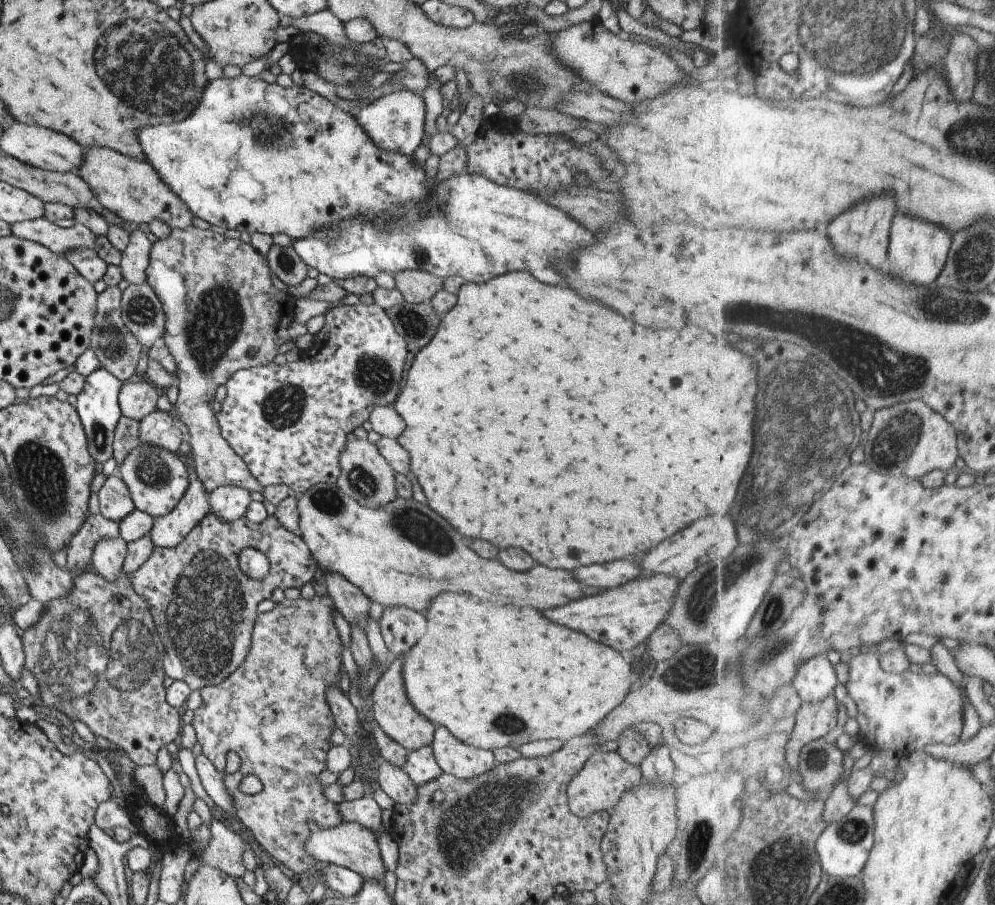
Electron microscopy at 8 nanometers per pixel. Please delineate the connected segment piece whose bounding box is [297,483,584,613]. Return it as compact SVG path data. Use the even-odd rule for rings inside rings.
M315 484L297 500L299 514L298 536L305 542L311 557L314 559L316 572L314 580L321 579L323 574L337 572L352 586L361 590L364 596L381 607L401 606L425 612L429 608L431 598L441 592L475 594L481 600L503 602L517 608L533 608L535 611L551 609L579 600L583 597L582 585L571 578L565 570L549 570L545 566L535 566L525 572L511 572L503 568L495 559L480 558L473 550L467 548L465 540L431 508L415 502L411 497L387 502L381 508L361 506L353 498L349 498L337 488L336 484Z

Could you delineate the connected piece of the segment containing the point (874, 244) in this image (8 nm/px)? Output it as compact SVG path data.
M893 196L873 198L863 204L855 204L850 210L839 214L839 217L830 223L827 235L831 238L835 252L839 256L865 260L871 266L875 266L875 270L888 272L890 269L890 234L896 215Z

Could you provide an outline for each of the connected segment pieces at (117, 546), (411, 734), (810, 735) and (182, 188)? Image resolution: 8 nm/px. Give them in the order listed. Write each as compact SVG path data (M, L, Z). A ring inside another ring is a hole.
M120 537L97 540L91 550L91 569L107 582L113 582L119 576L127 554L125 544Z
M401 655L385 665L370 694L368 703L369 709L373 710L373 722L379 726L387 738L391 738L391 741L401 746L406 752L431 745L435 727L419 712L415 712L413 706L407 702L403 680L401 680Z
M831 694L823 702L804 702L796 712L796 725L786 747L786 758L791 767L796 768L800 761L801 750L814 742L825 738L837 728L839 702Z
M243 75L237 78L225 78L221 76L217 80L209 80L203 86L203 92L199 96L199 102L195 104L195 110L191 114L191 118L185 118L183 122L177 124L169 124L169 126L153 126L153 128L141 128L139 134L139 146L141 146L142 160L145 161L151 170L155 170L155 174L161 178L163 186L167 186L167 190L171 190L171 194L175 194L175 198L179 198L179 202L183 202L183 206L187 206L187 210L207 224L218 226L220 228L237 230L240 233L246 232L248 235L253 233L268 234L285 234L289 238L305 238L307 234L334 226L343 222L343 220L351 220L357 216L367 216L369 222L375 222L377 212L385 214L391 213L394 216L408 216L410 213L418 214L423 208L435 210L435 206L439 206L443 202L443 194L439 194L439 186L434 187L433 182L437 180L425 178L425 170L421 164L415 164L410 156L403 154L391 154L385 150L379 150L366 134L359 128L359 124L355 122L349 113L343 112L341 108L333 106L329 100L319 96L311 90L307 90L301 84L293 84L290 88L281 88L277 84L267 84L258 77L245 77Z

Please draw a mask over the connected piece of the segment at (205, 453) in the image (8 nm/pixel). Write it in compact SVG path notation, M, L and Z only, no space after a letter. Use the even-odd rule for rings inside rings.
M171 228L167 238L150 244L148 264L144 271L146 284L153 290L164 313L163 342L175 362L175 386L179 390L173 404L193 454L195 473L207 493L217 486L234 485L249 493L261 492L263 486L247 470L247 464L223 440L212 410L217 387L225 385L237 370L271 363L277 349L287 340L287 327L294 320L294 298L273 286L266 259L250 244L237 238L226 238L208 230Z

